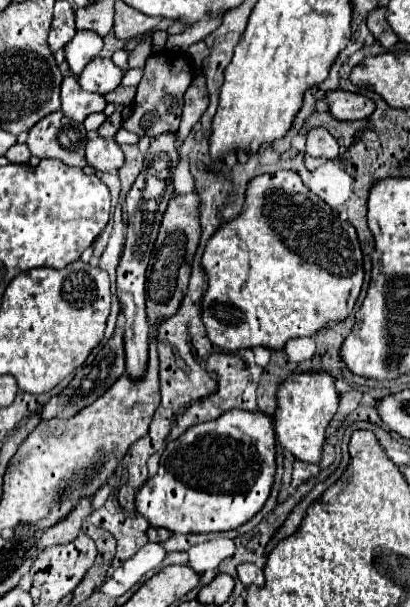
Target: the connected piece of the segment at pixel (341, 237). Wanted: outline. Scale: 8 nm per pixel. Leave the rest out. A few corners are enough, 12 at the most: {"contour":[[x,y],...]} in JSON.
{"contour":[[293,170],[249,182],[207,242],[203,324],[225,352],[343,322],[351,222]]}

